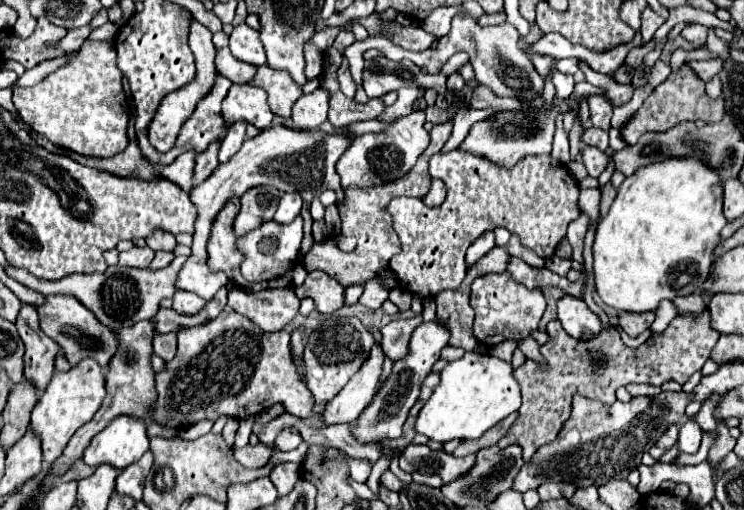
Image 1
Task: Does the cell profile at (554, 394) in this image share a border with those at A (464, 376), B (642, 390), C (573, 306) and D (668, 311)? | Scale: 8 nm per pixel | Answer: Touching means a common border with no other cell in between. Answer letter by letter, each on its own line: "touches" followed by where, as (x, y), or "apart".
A: touches (519, 388)
B: touches (643, 383)
C: touches (576, 338)
D: touches (666, 328)

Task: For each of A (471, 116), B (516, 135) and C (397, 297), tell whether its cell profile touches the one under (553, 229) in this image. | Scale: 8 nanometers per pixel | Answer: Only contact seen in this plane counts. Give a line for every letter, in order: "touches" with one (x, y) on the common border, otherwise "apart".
A: touches (450, 150)
B: touches (499, 163)
C: touches (406, 289)

